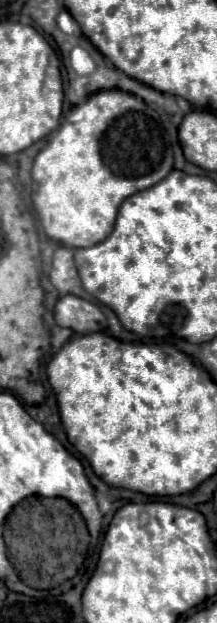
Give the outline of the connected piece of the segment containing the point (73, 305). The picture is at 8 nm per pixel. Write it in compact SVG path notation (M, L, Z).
M65 296L55 304L55 320L59 326L73 328L77 334L105 330L105 316L99 308L77 296Z

